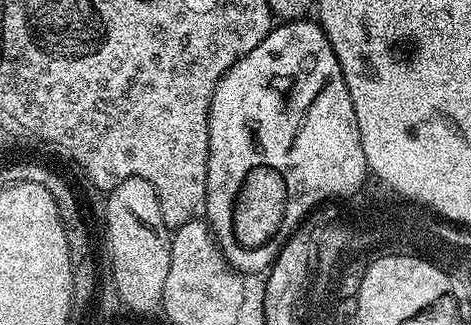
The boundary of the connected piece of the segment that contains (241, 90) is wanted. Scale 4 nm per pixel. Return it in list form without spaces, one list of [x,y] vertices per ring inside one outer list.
[[[302,18],[278,23],[235,66],[231,66],[228,72],[215,86],[215,94],[211,98],[209,107],[209,161],[207,162],[207,190],[205,191],[205,203],[203,216],[213,230],[217,242],[221,246],[221,252],[225,255],[225,261],[242,274],[250,272],[265,272],[273,261],[281,255],[281,247],[289,241],[289,237],[302,224],[311,212],[318,207],[317,203],[336,201],[336,196],[352,197],[366,183],[369,164],[365,161],[363,146],[359,138],[359,122],[355,118],[355,106],[351,102],[351,94],[347,90],[347,82],[343,79],[343,70],[339,66],[339,58],[335,58],[335,50],[322,30],[320,23],[313,18]]]

